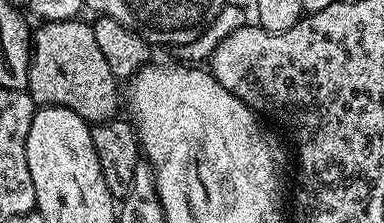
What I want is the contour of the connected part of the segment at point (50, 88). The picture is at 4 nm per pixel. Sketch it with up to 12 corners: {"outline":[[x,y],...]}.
{"outline":[[87,20],[32,34],[27,92],[114,120],[119,78]]}

